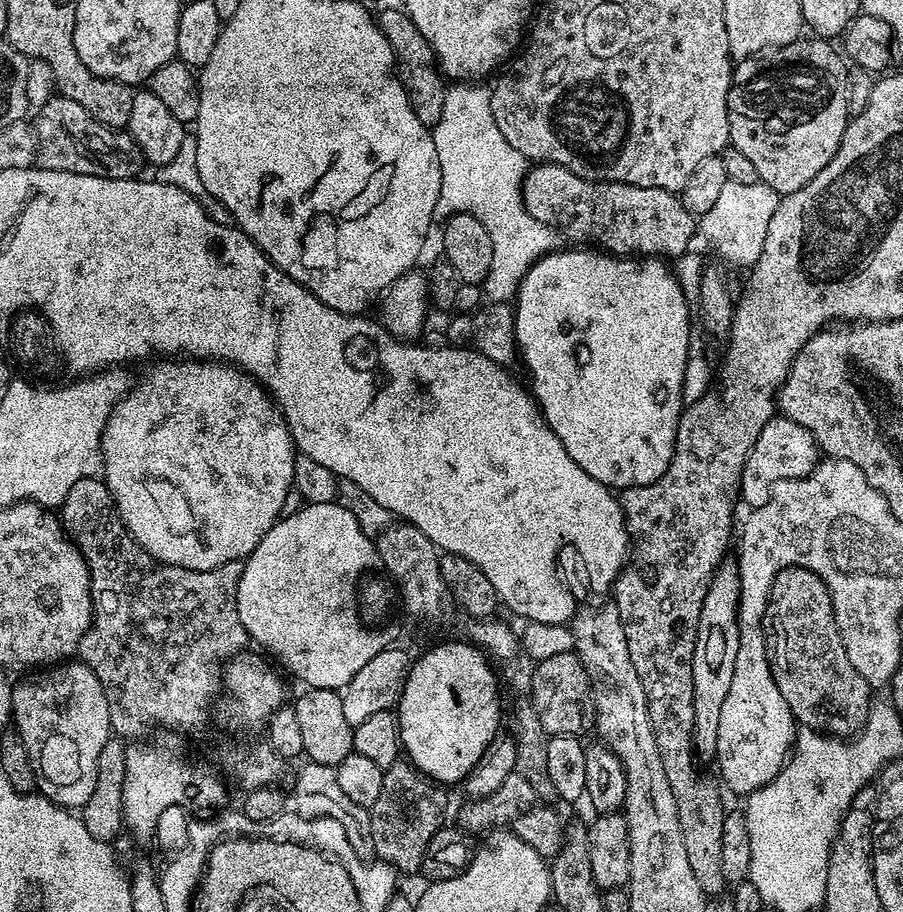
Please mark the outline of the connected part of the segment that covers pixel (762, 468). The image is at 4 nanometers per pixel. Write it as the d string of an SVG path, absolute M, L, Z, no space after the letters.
M777 414L770 422L766 422L766 426L762 426L762 434L758 434L758 442L754 442L746 458L738 489L739 499L744 499L749 509L766 506L768 494L778 481L809 476L816 469L817 463L818 449L810 430L790 418Z

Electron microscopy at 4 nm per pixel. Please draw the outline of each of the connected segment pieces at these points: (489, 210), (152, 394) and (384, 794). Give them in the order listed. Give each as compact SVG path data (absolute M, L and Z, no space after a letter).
M456 82L445 91L442 118L431 129L434 150L438 150L438 166L442 166L442 190L438 190L436 216L447 218L465 212L486 226L486 234L490 234L490 242L494 246L494 258L490 258L490 270L484 279L482 292L491 303L502 304L515 297L528 268L541 254L557 251L558 233L538 222L538 218L526 210L522 186L530 167L529 161L521 152L514 150L506 138L502 138L502 130L498 130L498 122L494 122L492 93L484 86L480 82Z
M164 358L161 361L161 364L154 365L141 378L132 392L130 390L117 401L108 416L108 422L100 437L100 449L104 459L102 479L108 485L126 530L155 560L199 572L209 572L226 562L243 562L252 553L254 546L258 546L258 542L266 538L266 534L280 519L285 511L284 503L288 500L288 492L290 496L293 491L294 462L298 453L292 443L292 435L288 433L288 425L264 385L259 384L248 373L241 372L239 368L215 360L195 358Z
M401 758L384 769L382 790L378 802L370 810L370 838L375 859L386 862L397 873L419 873L422 854L430 846L430 838L445 823L444 811L448 808L448 796L435 780L419 772L407 759Z

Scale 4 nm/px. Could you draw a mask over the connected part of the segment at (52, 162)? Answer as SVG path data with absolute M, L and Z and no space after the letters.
M56 94L37 111L34 131L37 137L37 167L62 170L64 173L86 174L92 177L128 180L137 177L144 164L140 147L131 133L121 129L110 129L93 118L74 99Z

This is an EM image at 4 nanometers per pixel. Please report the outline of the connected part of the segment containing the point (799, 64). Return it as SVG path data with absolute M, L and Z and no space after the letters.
M801 38L781 48L761 52L759 56L747 56L745 60L739 61L732 69L732 85L728 91L728 138L731 147L742 150L742 154L746 154L746 159L753 164L754 170L758 170L760 175L759 183L770 186L775 192L781 194L802 190L802 186L806 186L806 182L810 182L810 178L814 178L814 174L818 174L818 170L822 170L822 166L826 166L826 162L830 162L830 158L834 158L834 154L842 142L842 134L846 130L850 119L845 91L849 65L846 63L845 57L837 49L836 53L828 45L831 43L827 39L811 39Z

